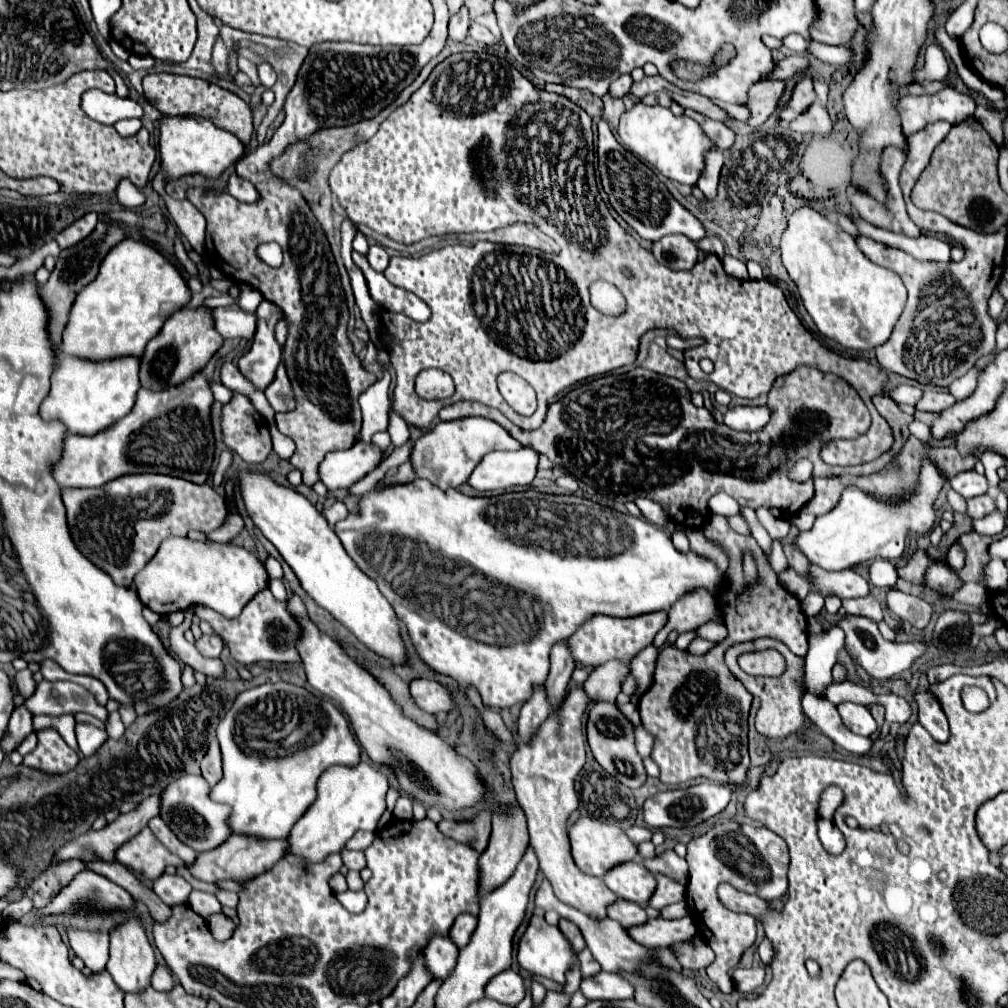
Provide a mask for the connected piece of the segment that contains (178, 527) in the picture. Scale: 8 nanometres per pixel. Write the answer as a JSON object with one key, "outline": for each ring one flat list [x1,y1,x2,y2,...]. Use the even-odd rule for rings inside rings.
{"outline":[[164,474,120,476,100,488,64,488,62,498,68,510,70,534,78,550,98,568,108,572,118,586,125,587,132,584,136,572,140,572,146,566,146,560,150,560,156,554,162,540,170,536,186,536,192,528,204,528,204,532,216,530,226,522,228,516,226,502,216,494,212,486,200,486]]}

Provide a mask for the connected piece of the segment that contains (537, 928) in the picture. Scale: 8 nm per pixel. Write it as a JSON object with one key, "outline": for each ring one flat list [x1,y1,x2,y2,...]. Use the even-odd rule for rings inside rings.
{"outline":[[532,916,532,920,530,920,530,924,518,944,518,962,530,974,538,974,538,976,556,980,558,984,564,984,568,970,576,962,576,952,574,952,572,944,566,940,566,936,560,932,558,926,548,924,540,916]]}

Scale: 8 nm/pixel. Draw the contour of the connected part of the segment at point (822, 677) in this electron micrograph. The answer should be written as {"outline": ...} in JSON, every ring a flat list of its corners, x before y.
{"outline":[[840,628,810,636,810,650,806,654,806,682,810,694,822,694,822,690,832,682,832,666,836,664,836,654,845,644,845,633]]}

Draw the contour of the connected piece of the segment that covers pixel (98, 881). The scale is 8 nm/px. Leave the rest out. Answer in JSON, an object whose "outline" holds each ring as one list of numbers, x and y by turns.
{"outline":[[88,870,80,872,76,880,70,886,64,886,60,894,44,908,34,910,34,916,48,916,48,914,60,914,60,912,72,912,74,908,82,906,88,908,88,904,94,904,98,910,130,910,134,906,134,900,128,896,128,892,116,884,112,884,108,878]]}

